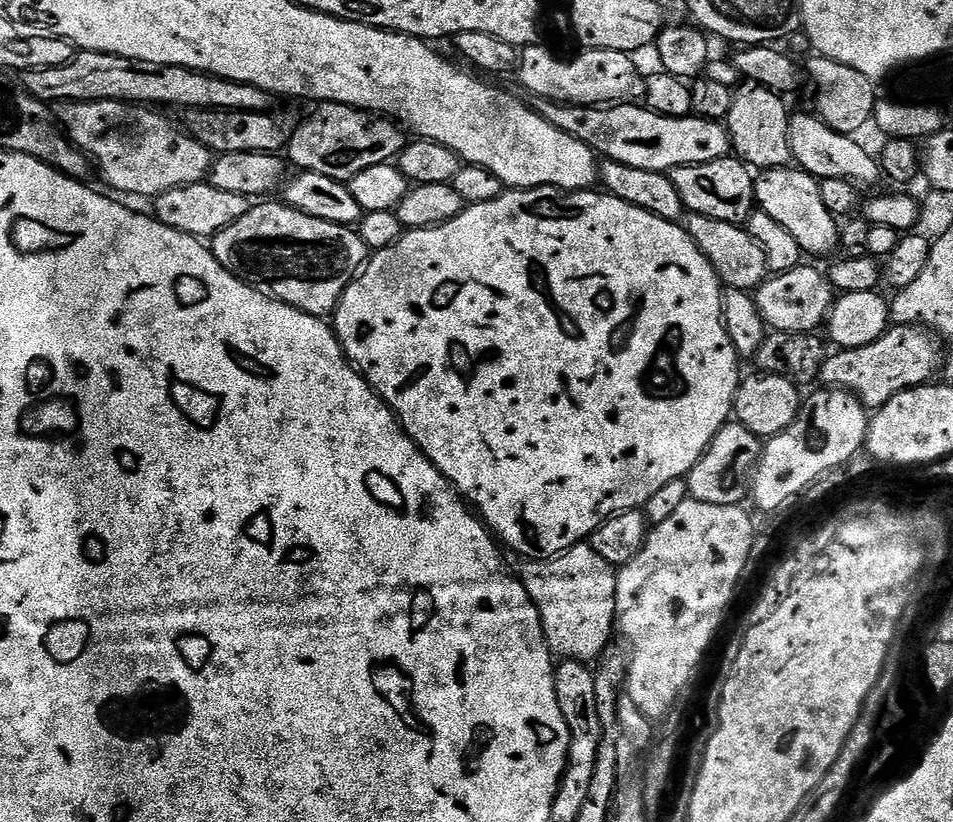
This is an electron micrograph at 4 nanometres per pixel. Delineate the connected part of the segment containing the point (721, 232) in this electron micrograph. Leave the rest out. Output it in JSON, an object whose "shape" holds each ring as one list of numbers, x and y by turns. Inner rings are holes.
{"shape":[[688,212,686,216,686,231,689,238,702,250,702,254,710,262,720,278,724,288,733,288,743,292,752,292,768,279,768,263,766,254,758,242,749,234,747,227,740,224,722,222,718,218,706,218,706,214]]}

